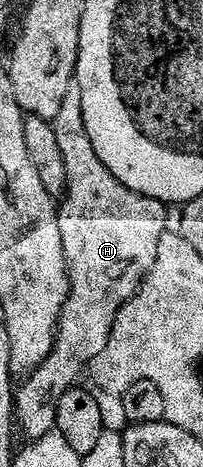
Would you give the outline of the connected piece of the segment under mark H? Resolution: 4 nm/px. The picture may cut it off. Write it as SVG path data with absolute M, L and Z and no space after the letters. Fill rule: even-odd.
M77 89L70 90L64 97L64 105L52 122L60 157L64 157L64 170L68 173L58 220L70 273L70 295L58 322L54 351L16 391L16 423L30 441L57 428L58 402L66 391L75 390L77 383L74 382L85 376L90 362L104 353L118 310L138 294L140 284L154 268L160 237L168 231L167 204L137 195L116 181L104 161L96 157L84 125L82 95Z

